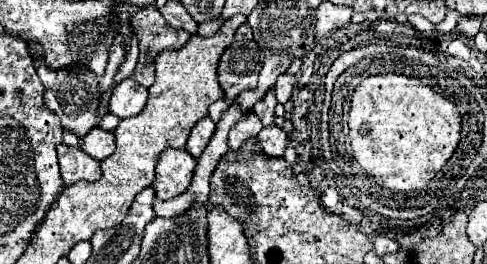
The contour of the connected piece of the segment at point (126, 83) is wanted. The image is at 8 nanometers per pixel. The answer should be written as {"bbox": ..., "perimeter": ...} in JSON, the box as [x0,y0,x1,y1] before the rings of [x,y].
{"bbox":[108,78,148,118],"perimeter":[[[126,78],[114,86],[108,112],[118,118],[130,118],[130,116],[136,116],[144,108],[146,100],[148,100],[148,90],[136,84],[132,78]]]}

